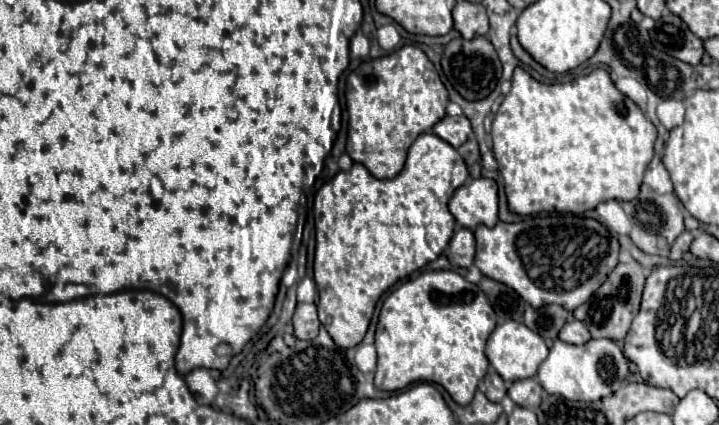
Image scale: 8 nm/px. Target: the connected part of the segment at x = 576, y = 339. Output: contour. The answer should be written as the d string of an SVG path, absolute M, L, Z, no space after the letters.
M571 319L571 321L567 321L567 323L565 323L565 327L561 329L559 339L561 339L561 341L565 341L565 343L583 345L583 343L587 343L587 341L591 339L591 335L589 335L587 327L585 327L581 321Z

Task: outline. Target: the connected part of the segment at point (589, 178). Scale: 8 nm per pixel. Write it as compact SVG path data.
M517 67L513 87L499 105L491 127L491 149L505 181L507 203L519 215L541 211L585 213L605 199L633 201L639 195L643 173L653 159L655 139L655 125L615 87L605 69L595 69L571 83L545 85Z

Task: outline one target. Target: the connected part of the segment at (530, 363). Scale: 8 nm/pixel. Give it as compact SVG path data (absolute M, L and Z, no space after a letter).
M511 319L505 321L503 325L495 327L495 331L487 339L487 347L485 347L485 355L487 355L489 363L503 377L505 383L513 383L513 381L519 381L519 379L535 377L537 369L545 361L547 353L549 351L547 351L547 345L545 345L541 335L533 333L527 325L523 325L519 321L511 321Z

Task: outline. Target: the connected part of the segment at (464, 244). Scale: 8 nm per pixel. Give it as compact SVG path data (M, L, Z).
M459 227L449 243L449 263L453 267L471 267L473 265L473 255L475 255L475 235L471 229Z

